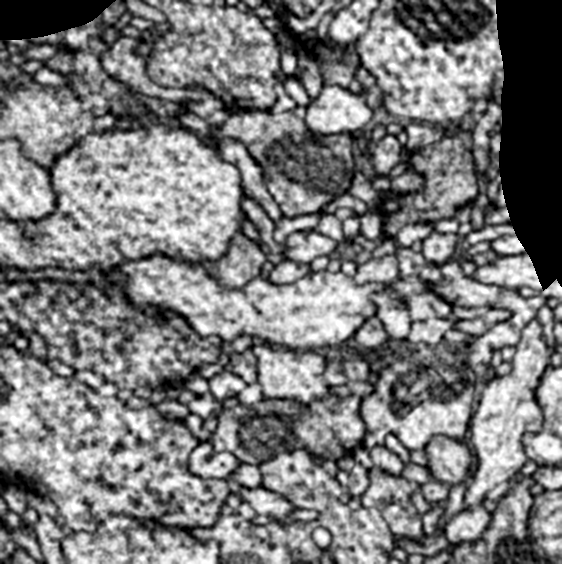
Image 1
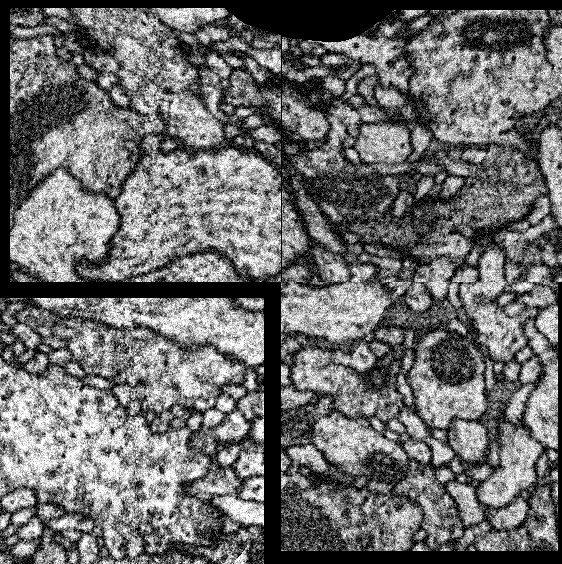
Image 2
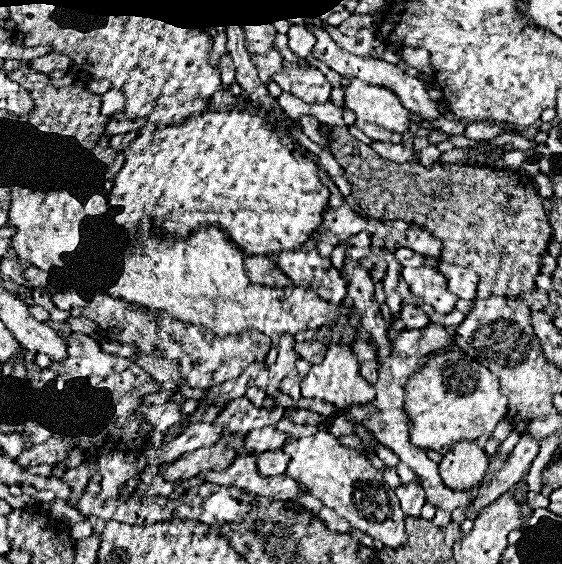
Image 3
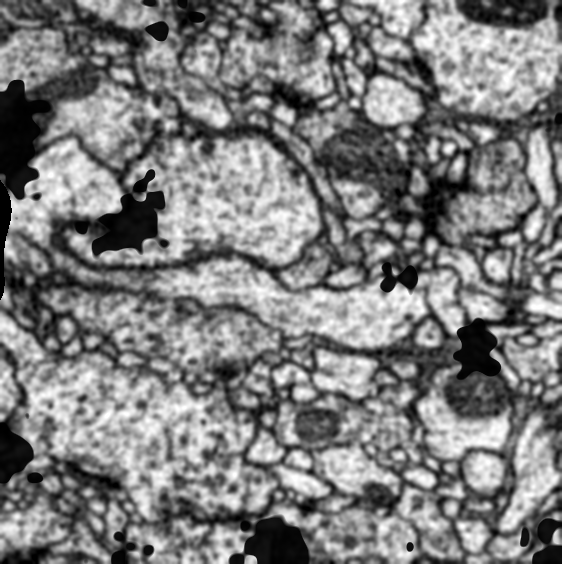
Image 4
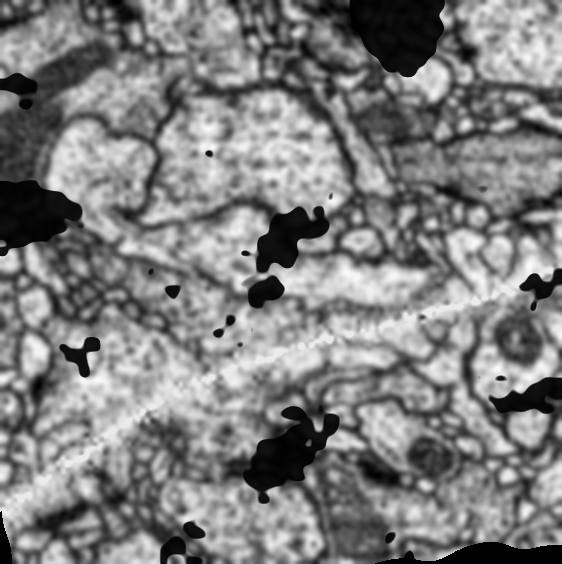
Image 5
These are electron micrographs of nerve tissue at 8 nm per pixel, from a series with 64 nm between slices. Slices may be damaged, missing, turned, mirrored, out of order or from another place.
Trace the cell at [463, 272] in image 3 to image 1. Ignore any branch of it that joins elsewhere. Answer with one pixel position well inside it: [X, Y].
[421, 308]

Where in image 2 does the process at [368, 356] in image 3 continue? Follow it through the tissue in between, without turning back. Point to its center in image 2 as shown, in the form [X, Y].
[394, 336]

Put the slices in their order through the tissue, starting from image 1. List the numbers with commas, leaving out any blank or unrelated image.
1, 4, 2, 5, 3

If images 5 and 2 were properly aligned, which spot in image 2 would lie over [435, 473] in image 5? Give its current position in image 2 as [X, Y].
[384, 478]

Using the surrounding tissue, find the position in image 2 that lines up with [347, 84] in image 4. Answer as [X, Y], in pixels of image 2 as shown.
[345, 129]

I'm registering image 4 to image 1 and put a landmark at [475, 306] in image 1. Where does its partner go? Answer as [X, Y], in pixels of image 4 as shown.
[538, 313]

